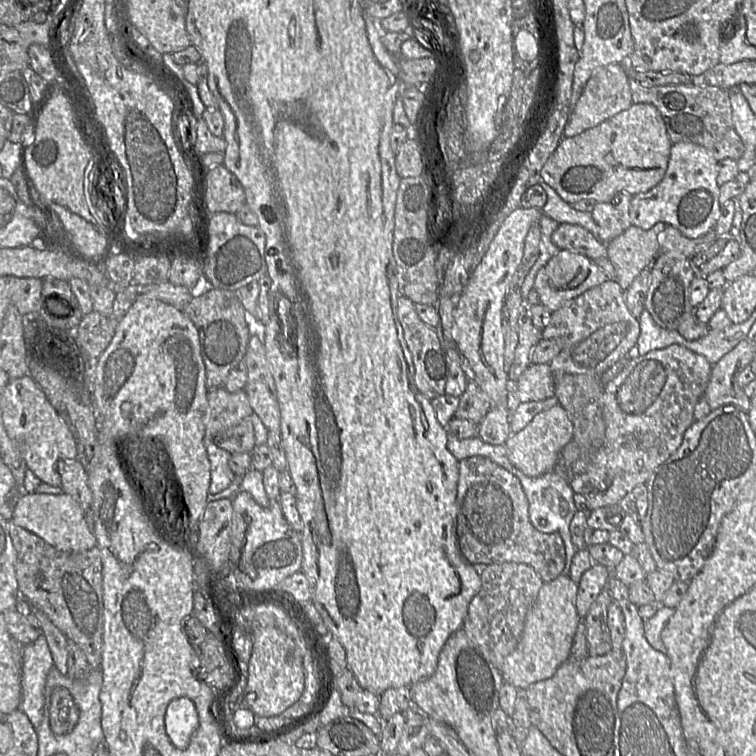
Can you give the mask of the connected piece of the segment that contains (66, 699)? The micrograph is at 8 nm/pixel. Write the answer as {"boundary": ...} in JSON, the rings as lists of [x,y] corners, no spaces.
{"boundary":[[[66,687],[54,688],[50,702],[50,716],[51,730],[57,735],[70,733],[77,724],[79,709]]]}

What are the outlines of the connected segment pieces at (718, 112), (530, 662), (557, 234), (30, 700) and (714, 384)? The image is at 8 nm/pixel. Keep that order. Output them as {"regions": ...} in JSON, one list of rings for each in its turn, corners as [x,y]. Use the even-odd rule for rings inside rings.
{"regions":[[[[631,71],[629,73],[633,103],[648,103],[658,109],[672,143],[691,142],[701,145],[718,161],[727,158],[740,160],[745,147],[733,124],[728,90],[686,84],[647,87],[632,77]]],[[[567,574],[545,582],[528,611],[524,628],[514,651],[500,668],[505,683],[525,690],[532,684],[551,678],[557,669],[571,657],[571,648],[580,622],[576,608],[578,584]]],[[[561,223],[552,233],[551,240],[560,250],[580,253],[591,260],[597,258],[609,260],[607,244],[602,243],[582,226]]],[[[42,634],[35,641],[22,645],[22,699],[18,708],[28,716],[36,730],[43,718],[45,684],[53,666],[51,651]]],[[[743,340],[712,367],[704,395],[711,410],[731,405],[749,412],[751,401],[737,384],[737,375],[750,365],[754,354],[749,342]]]]}

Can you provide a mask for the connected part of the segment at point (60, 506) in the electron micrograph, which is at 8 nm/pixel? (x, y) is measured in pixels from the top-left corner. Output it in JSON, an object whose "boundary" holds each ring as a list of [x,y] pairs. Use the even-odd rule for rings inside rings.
{"boundary":[[[25,493],[13,507],[11,521],[37,535],[45,542],[64,552],[84,552],[96,546],[94,533],[89,529],[85,512],[78,503],[65,493]]]}

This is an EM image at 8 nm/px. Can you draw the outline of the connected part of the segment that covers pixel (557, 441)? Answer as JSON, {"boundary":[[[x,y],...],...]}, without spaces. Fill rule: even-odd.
{"boundary":[[[555,405],[537,414],[524,429],[512,434],[504,445],[514,467],[526,476],[539,477],[556,468],[560,451],[573,440],[573,436],[573,424],[566,410]]]}

